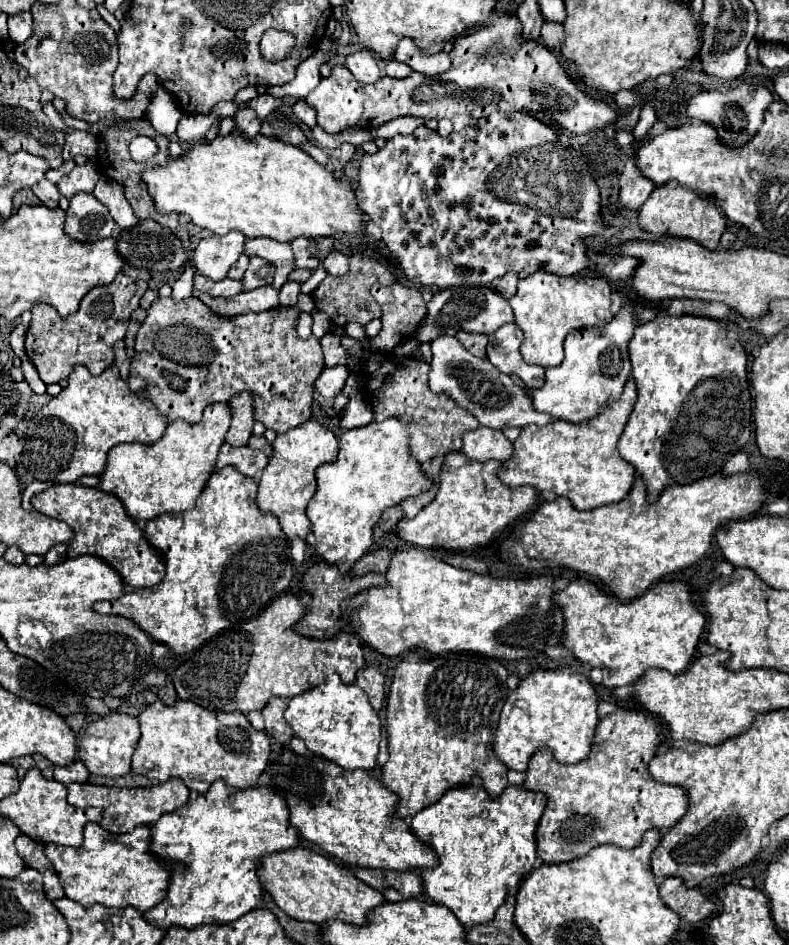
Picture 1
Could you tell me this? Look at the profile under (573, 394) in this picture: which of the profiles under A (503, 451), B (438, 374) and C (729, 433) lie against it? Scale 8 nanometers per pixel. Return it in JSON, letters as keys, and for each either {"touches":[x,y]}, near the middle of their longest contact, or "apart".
{"A":"apart","B":{"touches":[535,408]},"C":{"touches":[628,352]}}

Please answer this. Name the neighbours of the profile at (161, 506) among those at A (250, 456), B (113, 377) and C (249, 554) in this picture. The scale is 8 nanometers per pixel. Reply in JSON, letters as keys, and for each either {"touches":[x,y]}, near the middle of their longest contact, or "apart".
{"A":{"touches":[217,455]},"B":{"touches":[131,442]},"C":{"touches":[185,509]}}

